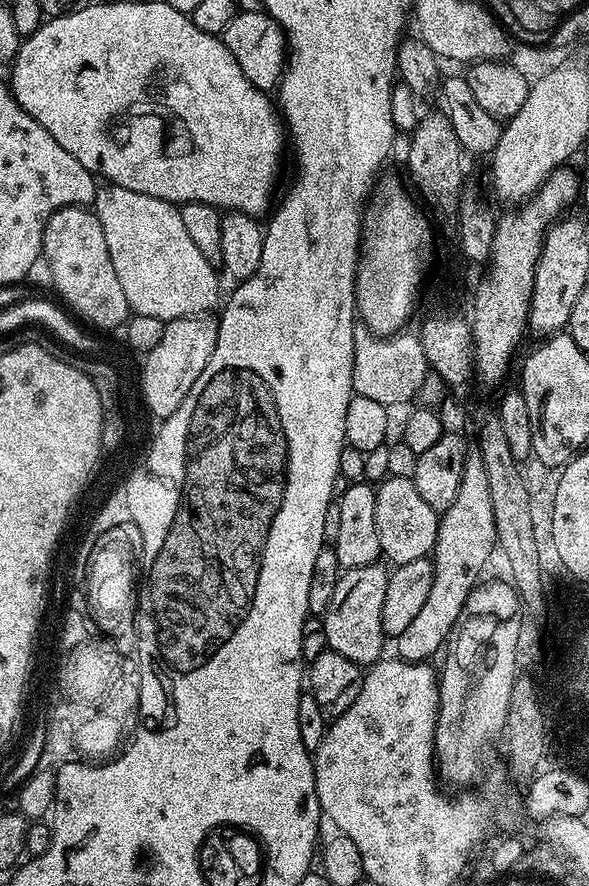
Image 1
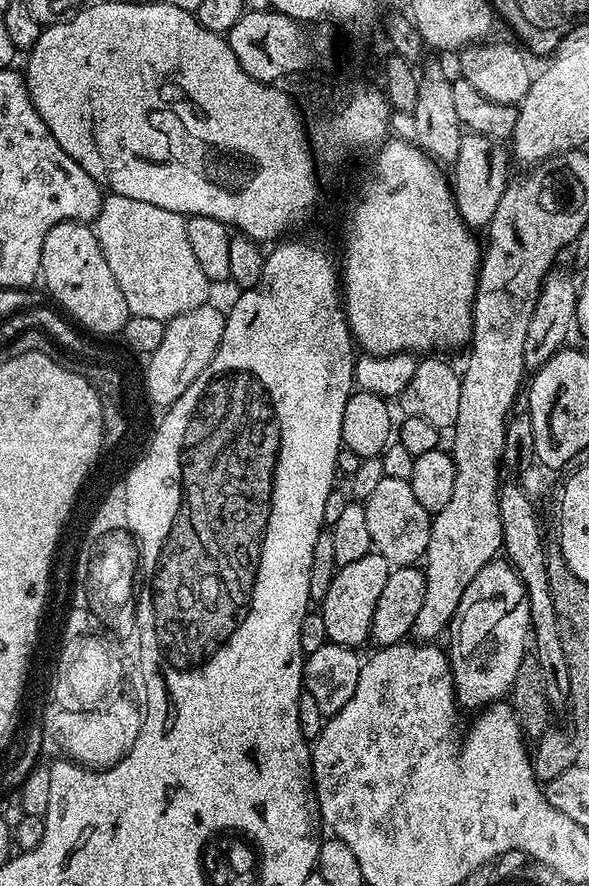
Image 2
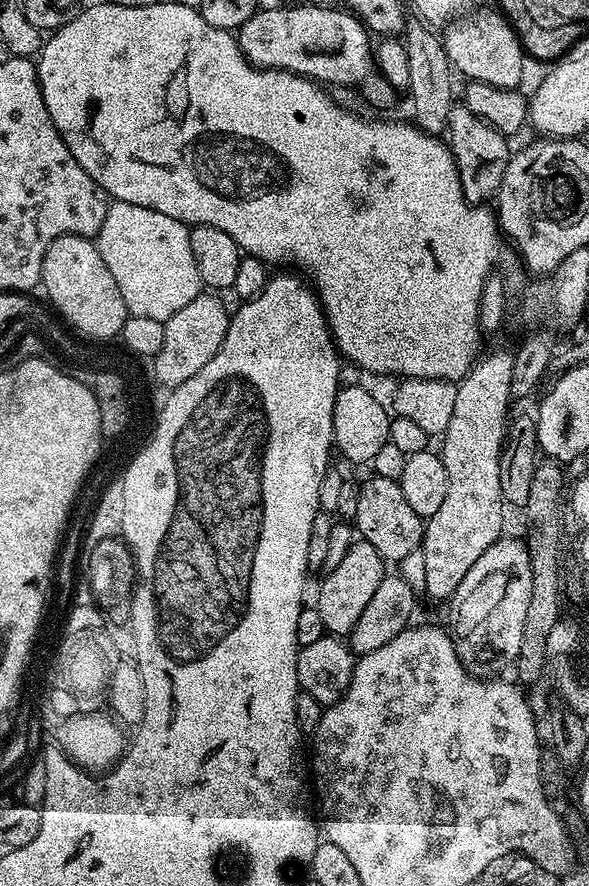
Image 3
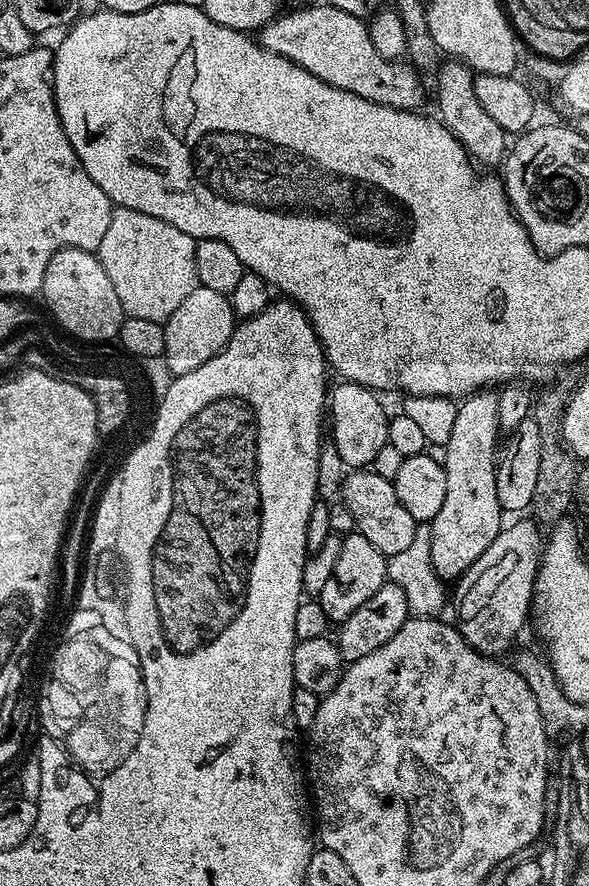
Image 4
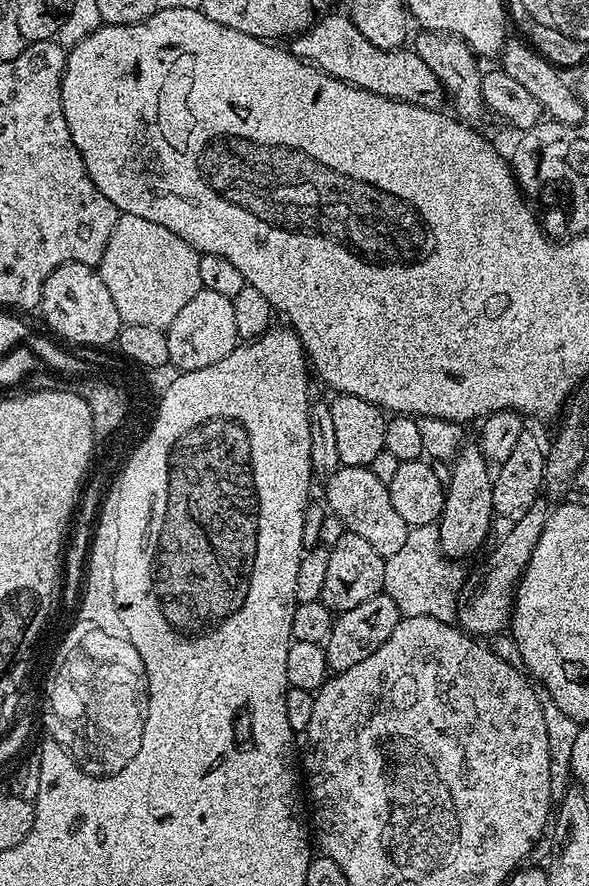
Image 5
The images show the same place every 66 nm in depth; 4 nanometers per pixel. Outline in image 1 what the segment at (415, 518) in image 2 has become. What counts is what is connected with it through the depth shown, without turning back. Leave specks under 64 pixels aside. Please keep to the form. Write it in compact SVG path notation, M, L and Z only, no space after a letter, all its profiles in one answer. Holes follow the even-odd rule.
M388 476L379 481L374 502L374 522L378 526L378 542L385 561L393 560L399 566L406 562L423 560L436 545L440 516L418 494L418 486L406 478Z

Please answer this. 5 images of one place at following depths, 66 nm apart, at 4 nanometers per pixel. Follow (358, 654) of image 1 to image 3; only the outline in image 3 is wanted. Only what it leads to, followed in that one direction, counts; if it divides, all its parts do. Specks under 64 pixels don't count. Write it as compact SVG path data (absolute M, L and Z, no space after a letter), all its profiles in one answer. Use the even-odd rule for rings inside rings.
M357 539L346 550L346 558L338 562L338 566L327 569L324 581L320 584L320 593L316 596L314 607L320 612L324 623L325 633L337 638L344 638L351 633L354 622L362 618L362 610L366 610L366 605L370 598L374 598L374 590L383 582L386 575L386 561L380 557L378 550L370 546L370 542Z

